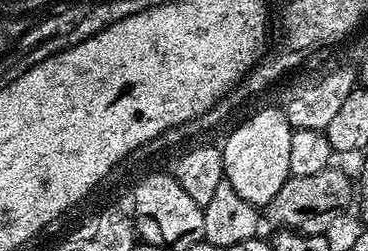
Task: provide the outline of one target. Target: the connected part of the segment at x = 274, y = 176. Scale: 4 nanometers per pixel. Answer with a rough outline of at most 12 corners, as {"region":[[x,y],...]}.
{"region":[[265,107],[221,147],[224,180],[264,208],[290,177],[284,110]]}

